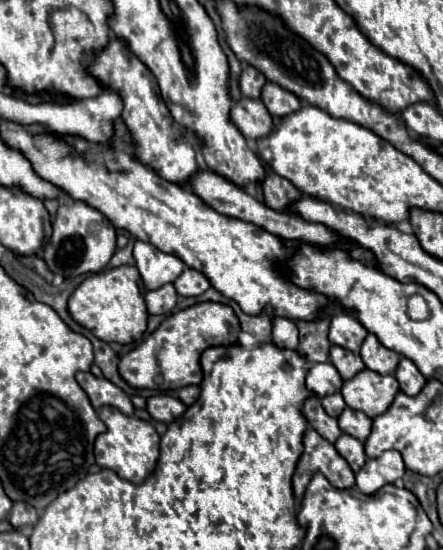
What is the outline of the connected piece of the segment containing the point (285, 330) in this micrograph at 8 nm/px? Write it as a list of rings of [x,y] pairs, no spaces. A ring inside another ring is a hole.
[[[271,315],[271,323],[273,323],[273,343],[279,345],[279,347],[297,349],[299,339],[297,339],[295,323],[291,319],[275,317],[275,315]]]

